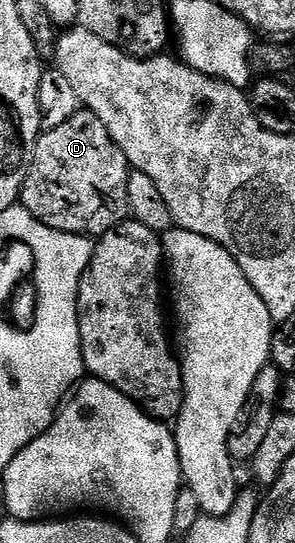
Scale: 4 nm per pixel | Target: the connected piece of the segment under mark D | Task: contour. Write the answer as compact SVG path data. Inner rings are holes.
M80 108L61 126L40 132L23 184L21 204L41 223L45 223L45 227L53 227L62 233L75 233L78 237L98 239L128 220L127 200L131 172L133 170L127 164L121 147L117 147L117 143L113 143L113 135L105 131L105 123L101 123L101 119L97 119L97 115L89 110Z

